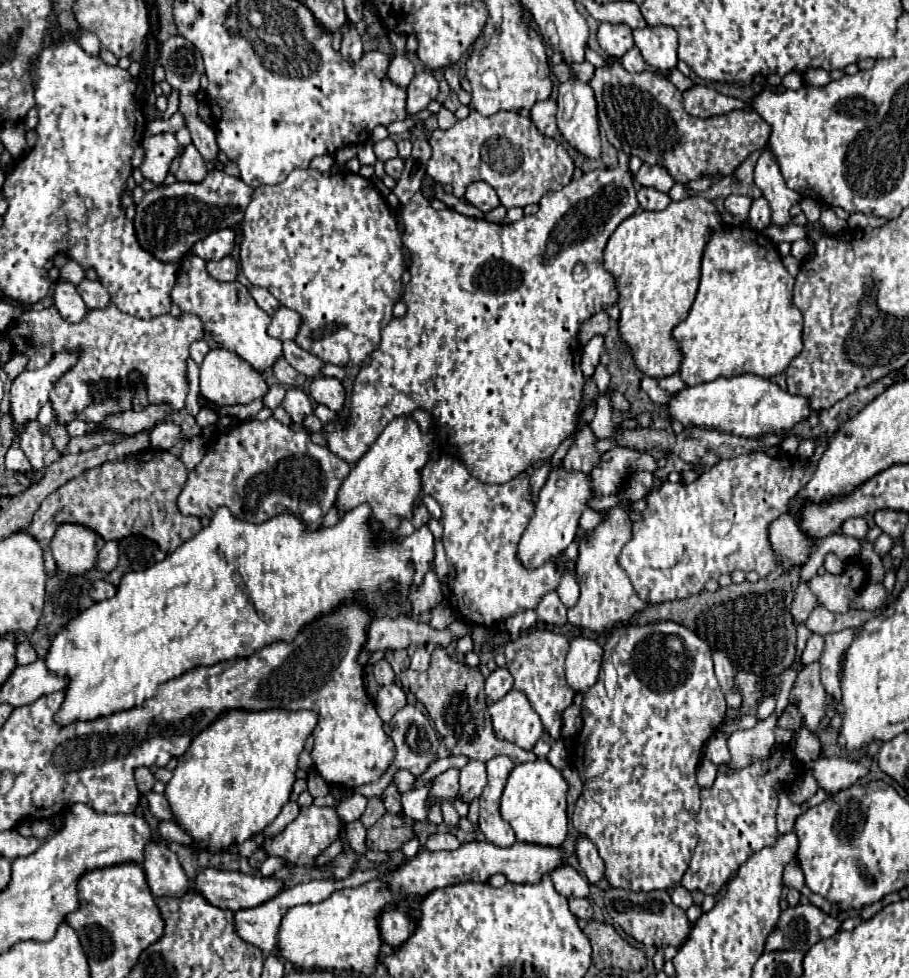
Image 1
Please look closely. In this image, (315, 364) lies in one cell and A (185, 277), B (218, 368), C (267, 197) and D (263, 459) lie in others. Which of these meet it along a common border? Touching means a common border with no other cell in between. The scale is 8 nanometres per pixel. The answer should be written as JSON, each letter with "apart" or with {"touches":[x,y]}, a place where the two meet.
{"A":{"touches":[281,348]},"B":"apart","C":{"touches":[308,351]},"D":"apart"}

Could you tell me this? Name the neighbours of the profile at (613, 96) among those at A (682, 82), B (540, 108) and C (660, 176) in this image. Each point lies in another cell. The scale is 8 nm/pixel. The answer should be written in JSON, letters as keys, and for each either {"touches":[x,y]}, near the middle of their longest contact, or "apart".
{"A":{"touches":[674,84]},"B":"apart","C":{"touches":[664,167]}}

